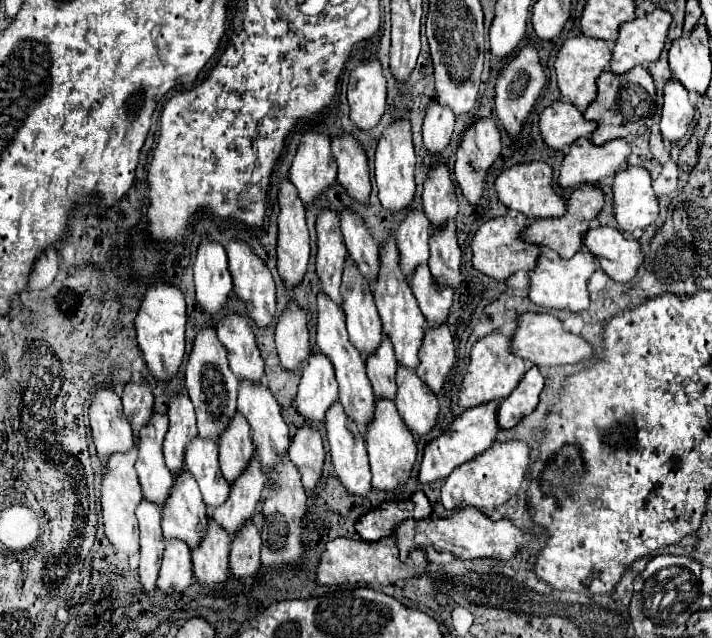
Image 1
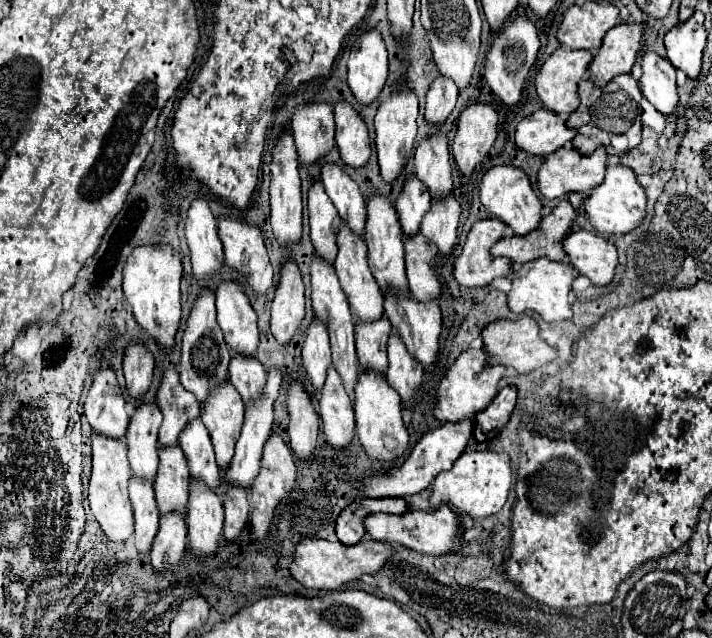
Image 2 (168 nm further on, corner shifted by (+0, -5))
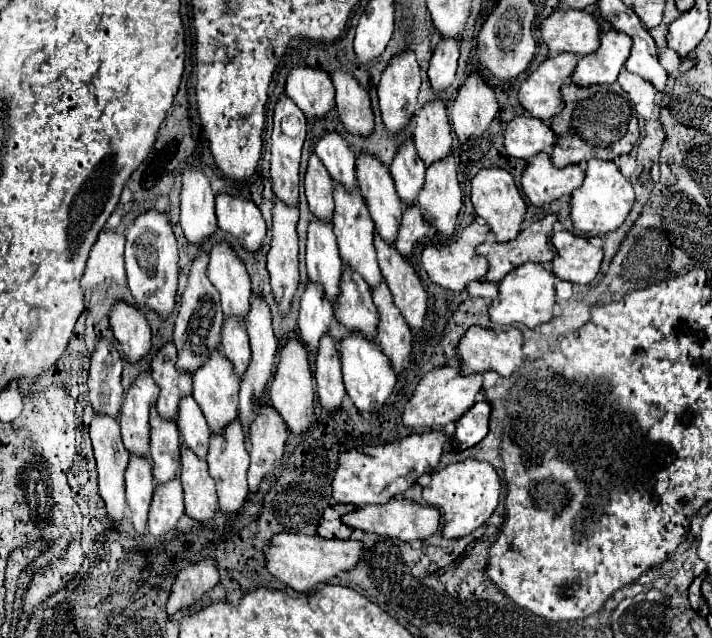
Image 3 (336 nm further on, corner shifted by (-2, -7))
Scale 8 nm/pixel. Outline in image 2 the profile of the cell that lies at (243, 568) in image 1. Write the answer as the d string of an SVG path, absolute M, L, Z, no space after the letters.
M225 482L221 484L217 494L223 498L225 506L225 540L237 540L247 528L251 510L249 496L241 488L229 488Z

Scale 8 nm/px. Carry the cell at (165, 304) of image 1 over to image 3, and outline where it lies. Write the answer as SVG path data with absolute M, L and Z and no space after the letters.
M147 210L139 214L127 228L125 244L125 272L129 290L139 306L149 306L161 318L165 318L175 308L177 294L177 240L171 230L169 216L159 210Z

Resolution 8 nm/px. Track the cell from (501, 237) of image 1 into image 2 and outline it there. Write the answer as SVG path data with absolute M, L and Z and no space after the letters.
M489 218L489 220L479 220L473 224L473 228L467 234L467 242L463 246L461 256L455 260L455 280L461 286L467 288L479 288L479 286L489 286L495 278L499 276L511 276L513 274L513 262L509 258L495 258L489 250L491 246L501 240L507 232L507 224L503 224L499 218Z

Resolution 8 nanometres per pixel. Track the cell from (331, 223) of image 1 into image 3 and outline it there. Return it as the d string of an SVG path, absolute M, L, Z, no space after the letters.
M315 152L309 156L303 186L305 186L305 196L307 196L309 210L313 212L313 216L317 216L321 220L331 220L333 218L333 206L335 206L333 196L331 196L333 180Z

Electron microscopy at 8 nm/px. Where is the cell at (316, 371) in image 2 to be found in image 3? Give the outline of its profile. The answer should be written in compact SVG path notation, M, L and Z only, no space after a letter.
M309 280L299 300L297 324L299 324L299 336L309 346L311 354L317 354L319 338L327 334L331 320L333 320L333 308L329 300L325 300L325 292L321 284L313 284Z

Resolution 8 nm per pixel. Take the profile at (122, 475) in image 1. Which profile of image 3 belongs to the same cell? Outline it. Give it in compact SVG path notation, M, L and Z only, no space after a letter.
M95 414L95 418L89 424L89 434L91 434L91 442L93 442L93 452L95 452L95 460L97 460L97 470L99 470L99 494L105 500L107 506L107 514L113 520L121 520L125 516L127 510L127 502L125 502L125 468L129 462L129 450L123 446L121 440L121 432L119 432L119 424L117 420L113 420L111 416L101 416Z

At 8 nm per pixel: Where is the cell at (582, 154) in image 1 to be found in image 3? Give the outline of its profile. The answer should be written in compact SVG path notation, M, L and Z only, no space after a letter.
M539 152L527 160L521 176L521 190L533 206L545 206L581 186L585 170L579 166L555 168L549 154Z

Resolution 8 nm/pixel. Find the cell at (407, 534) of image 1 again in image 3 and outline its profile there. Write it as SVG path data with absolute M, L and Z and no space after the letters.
M393 498L385 504L361 506L355 512L345 514L343 524L351 526L351 528L359 528L363 532L393 536L393 538L401 538L403 542L407 542L407 540L423 540L423 538L429 538L431 534L435 534L439 528L439 518L441 518L441 514L433 506L423 506L423 504L417 504L407 498Z

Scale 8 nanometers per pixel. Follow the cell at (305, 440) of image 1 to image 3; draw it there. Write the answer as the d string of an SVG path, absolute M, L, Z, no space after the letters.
M289 338L289 340L285 340L285 344L281 344L277 358L279 358L277 368L275 368L271 386L269 386L269 398L271 398L271 404L277 408L277 412L281 414L281 418L285 420L285 424L289 426L289 430L293 434L301 434L315 420L315 416L313 416L315 392L313 392L313 376L311 376L311 368L309 368L309 356L307 356L307 350L301 340Z

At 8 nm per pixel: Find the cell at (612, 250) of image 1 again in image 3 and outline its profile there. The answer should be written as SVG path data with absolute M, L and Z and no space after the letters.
M567 230L551 236L555 246L555 258L551 260L551 272L567 282L589 284L599 274L603 250L591 246L583 236L575 236Z

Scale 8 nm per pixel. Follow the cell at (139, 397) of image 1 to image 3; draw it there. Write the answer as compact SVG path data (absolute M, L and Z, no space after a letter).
M115 302L109 312L109 324L123 354L137 362L151 350L151 328L143 312L127 302Z

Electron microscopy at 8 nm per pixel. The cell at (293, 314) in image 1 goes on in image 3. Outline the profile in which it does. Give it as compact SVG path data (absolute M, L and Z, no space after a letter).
M273 198L273 230L271 230L271 248L267 252L267 270L271 274L271 288L275 292L275 298L279 302L279 308L283 314L289 312L291 306L291 298L297 292L297 282L299 282L299 260L297 260L297 220L299 220L299 208L293 206L289 208L287 204L281 204L281 200Z

